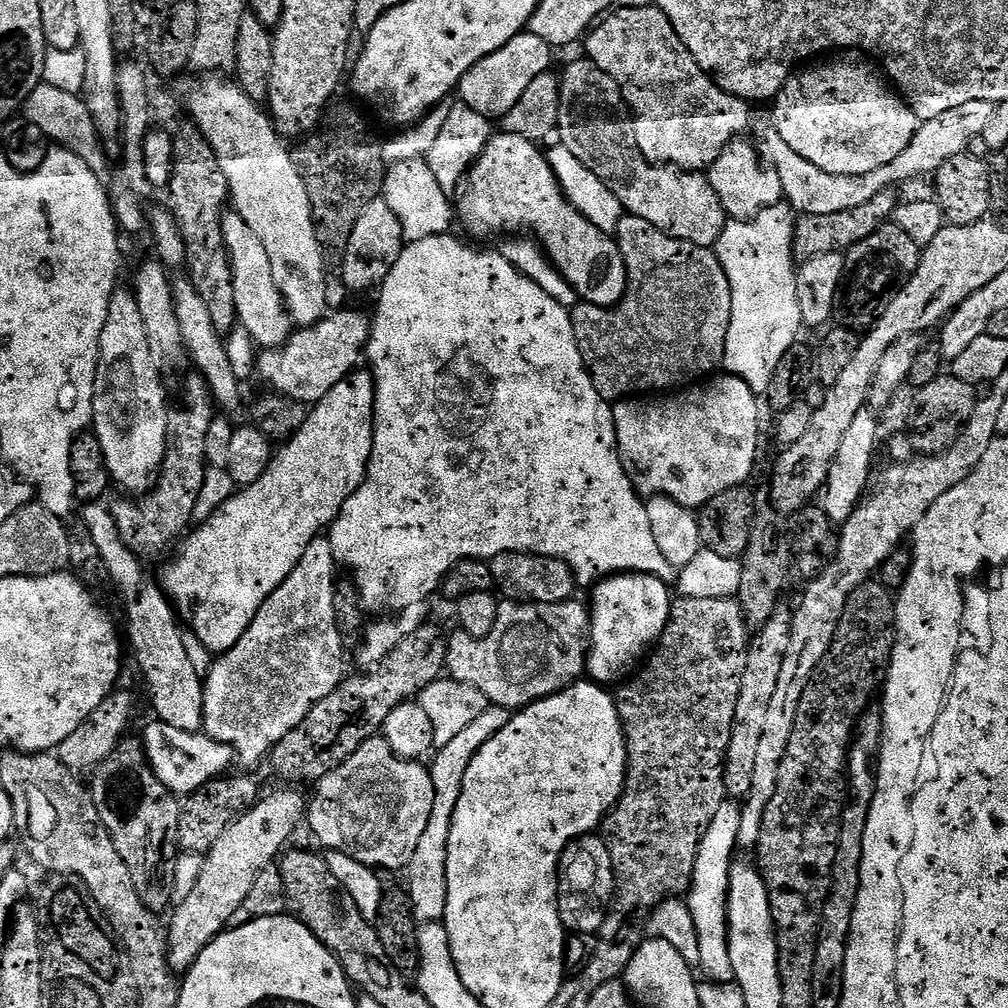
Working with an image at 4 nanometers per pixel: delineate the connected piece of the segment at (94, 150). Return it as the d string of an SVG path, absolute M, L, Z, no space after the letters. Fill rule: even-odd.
M42 82L32 91L30 98L26 98L22 116L34 126L38 126L47 141L82 158L82 162L86 162L86 166L90 166L90 170L94 170L96 176L105 175L104 171L108 168L108 156L104 153L105 145L94 126L94 118L90 118L90 110L79 95L66 93L65 90L58 90L57 87Z

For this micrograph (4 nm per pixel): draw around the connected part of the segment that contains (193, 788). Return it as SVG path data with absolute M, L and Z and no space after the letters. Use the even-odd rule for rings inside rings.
M153 719L151 723L145 726L142 735L144 757L148 759L158 782L162 782L162 786L166 786L166 790L170 790L177 798L186 798L191 792L197 792L211 780L225 775L231 769L228 767L234 764L232 748L222 742L203 734L177 730L175 726L158 719Z

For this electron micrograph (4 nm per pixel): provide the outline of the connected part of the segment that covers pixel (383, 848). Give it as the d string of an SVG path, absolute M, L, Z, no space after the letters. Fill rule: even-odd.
M377 734L362 742L362 746L358 746L358 750L354 750L354 754L342 762L342 766L322 777L315 788L316 793L310 796L306 808L306 824L312 827L321 849L346 854L367 868L407 869L410 858L414 858L418 841L426 830L426 822L430 822L430 814L434 810L432 773L421 761L403 760L401 756L396 756L384 741L383 735Z

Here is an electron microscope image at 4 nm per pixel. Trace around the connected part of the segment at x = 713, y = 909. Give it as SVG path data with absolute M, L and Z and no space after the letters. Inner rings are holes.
M706 854L704 862L695 864L692 887L686 894L686 903L698 933L699 969L707 981L728 984L736 979L734 966L731 965L728 940L728 891L724 888L722 880L716 880L724 876L724 870L714 870L714 864L716 860L712 854Z

